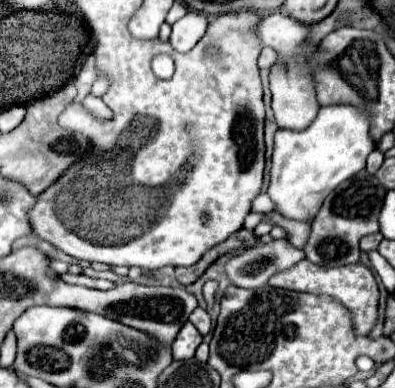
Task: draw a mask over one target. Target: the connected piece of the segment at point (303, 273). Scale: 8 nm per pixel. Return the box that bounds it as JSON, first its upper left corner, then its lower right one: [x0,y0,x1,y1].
[269,260,379,336]

